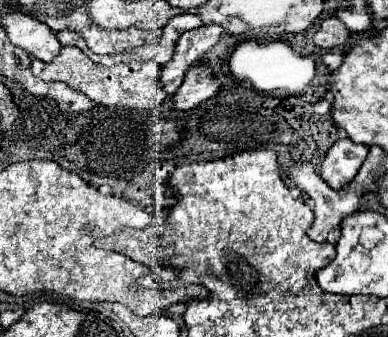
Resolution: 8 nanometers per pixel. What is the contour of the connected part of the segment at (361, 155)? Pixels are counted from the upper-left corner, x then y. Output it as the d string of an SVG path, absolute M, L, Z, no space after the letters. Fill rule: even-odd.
M339 138L339 142L331 146L321 164L321 178L333 190L341 190L357 176L357 170L367 158L367 150L367 146L355 144L349 138Z

